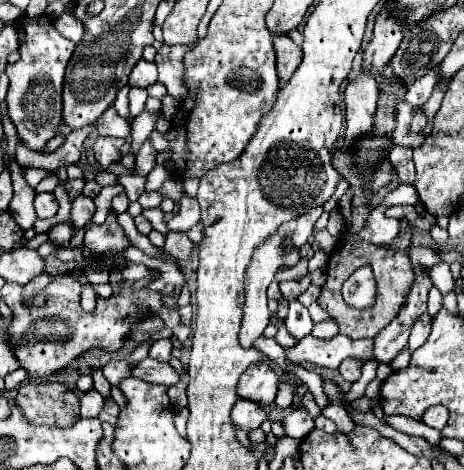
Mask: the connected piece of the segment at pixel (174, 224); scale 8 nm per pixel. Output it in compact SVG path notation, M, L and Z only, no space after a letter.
M183 194L179 214L167 224L169 230L189 230L199 222L199 204L195 198Z

